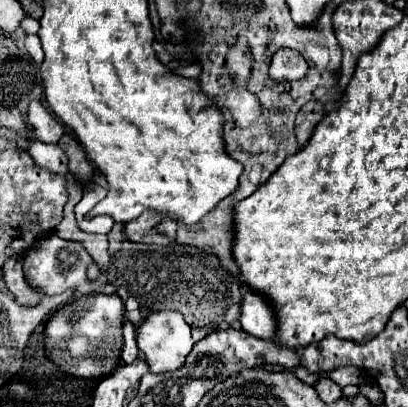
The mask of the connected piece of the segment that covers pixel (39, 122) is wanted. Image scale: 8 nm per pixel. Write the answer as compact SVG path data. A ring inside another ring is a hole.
M39 100L29 104L27 124L29 128L33 128L33 136L45 144L57 144L65 132L65 126L59 120L55 120Z

